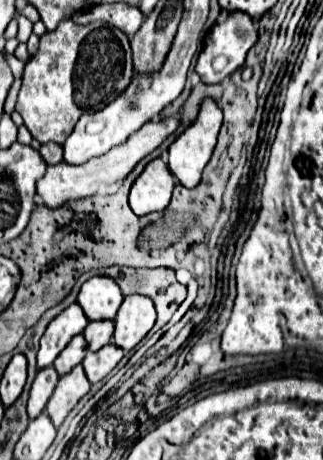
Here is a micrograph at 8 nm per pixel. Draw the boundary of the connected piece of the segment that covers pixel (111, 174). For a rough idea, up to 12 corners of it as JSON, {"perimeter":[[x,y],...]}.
{"perimeter":[[147,121],[83,165],[61,161],[37,181],[49,209],[123,181],[181,123]]}

